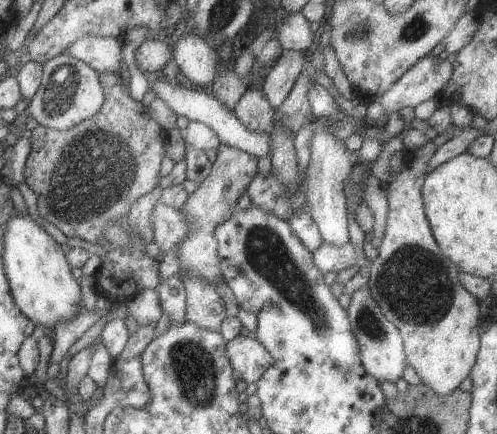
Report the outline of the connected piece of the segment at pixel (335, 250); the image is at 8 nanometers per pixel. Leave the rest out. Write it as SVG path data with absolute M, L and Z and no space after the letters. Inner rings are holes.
M322 241L314 251L311 251L311 256L314 265L323 274L327 271L337 273L342 269L352 267L352 265L358 266L359 269L362 269L361 267L366 264L370 265L370 262L364 257L362 245L361 248L356 249L356 247L352 247L350 242L335 246Z

